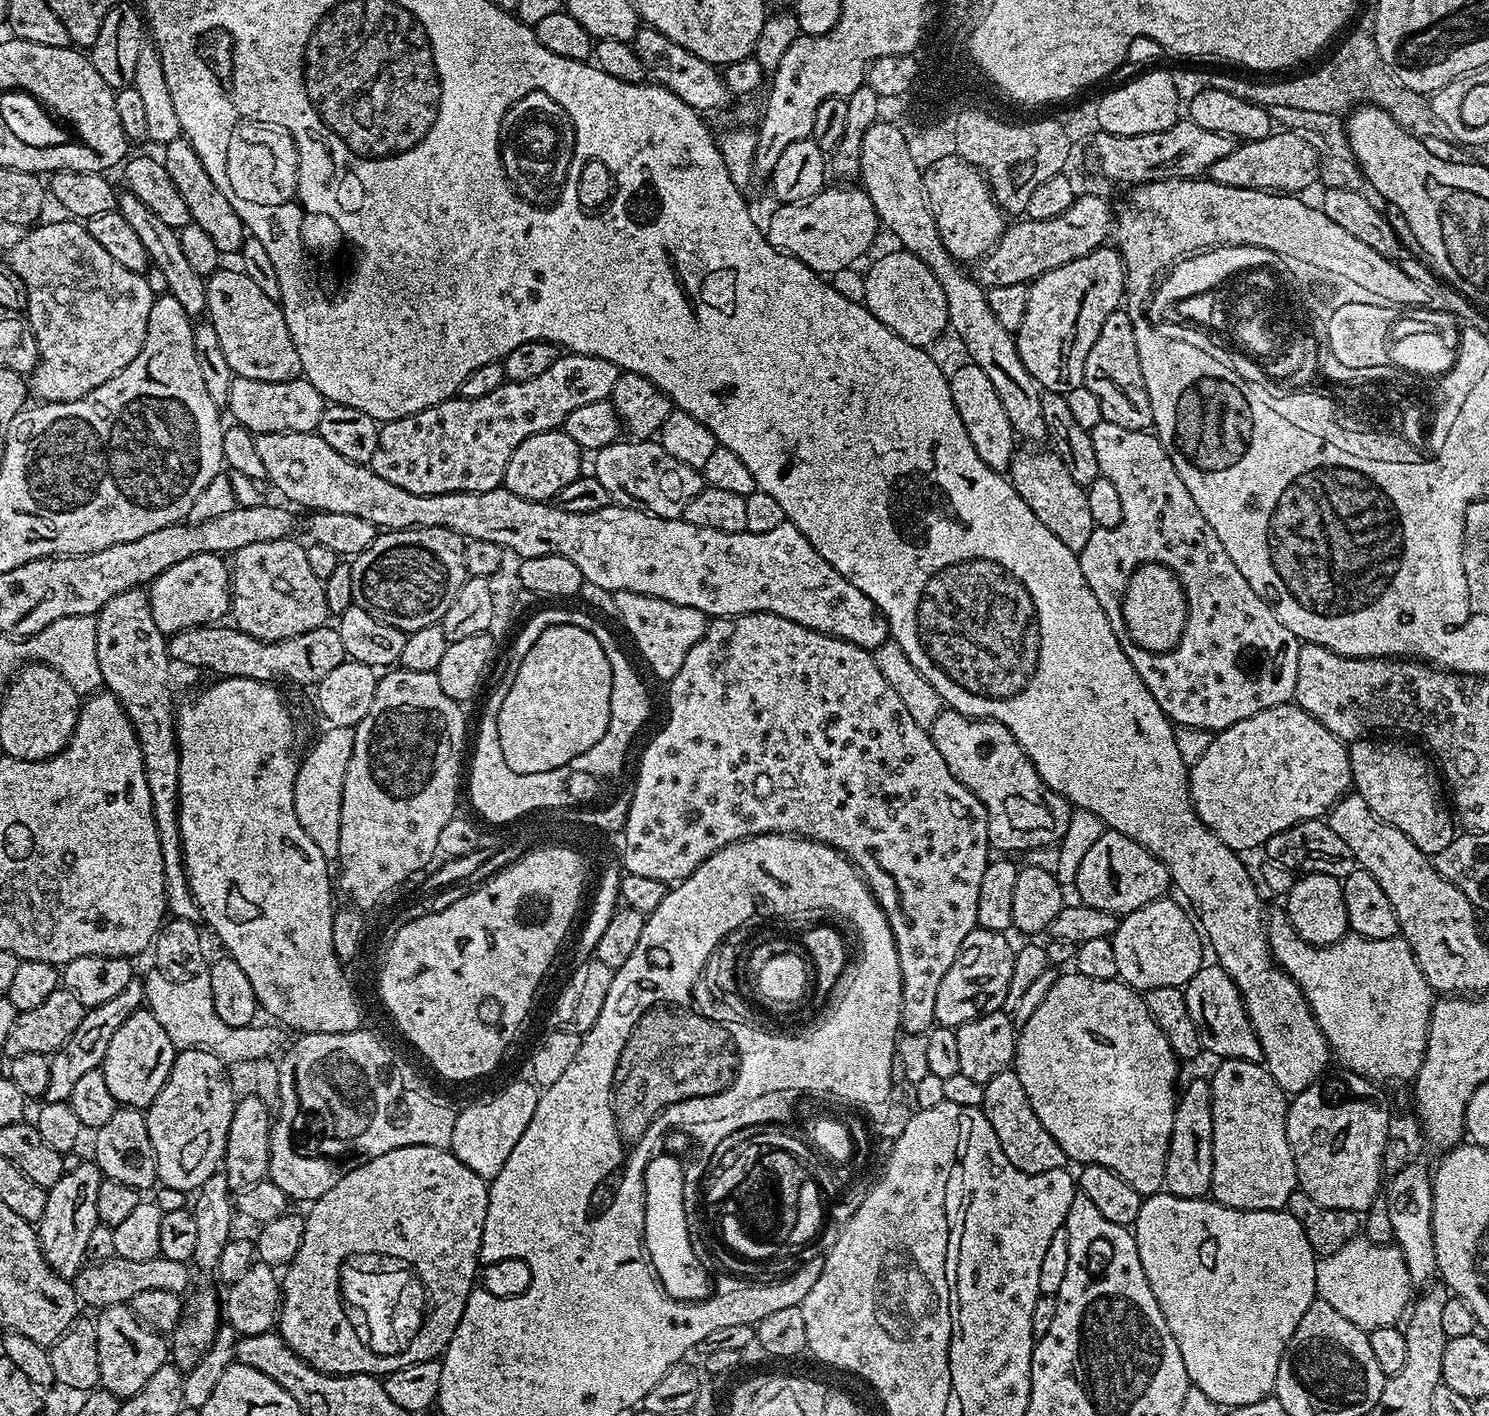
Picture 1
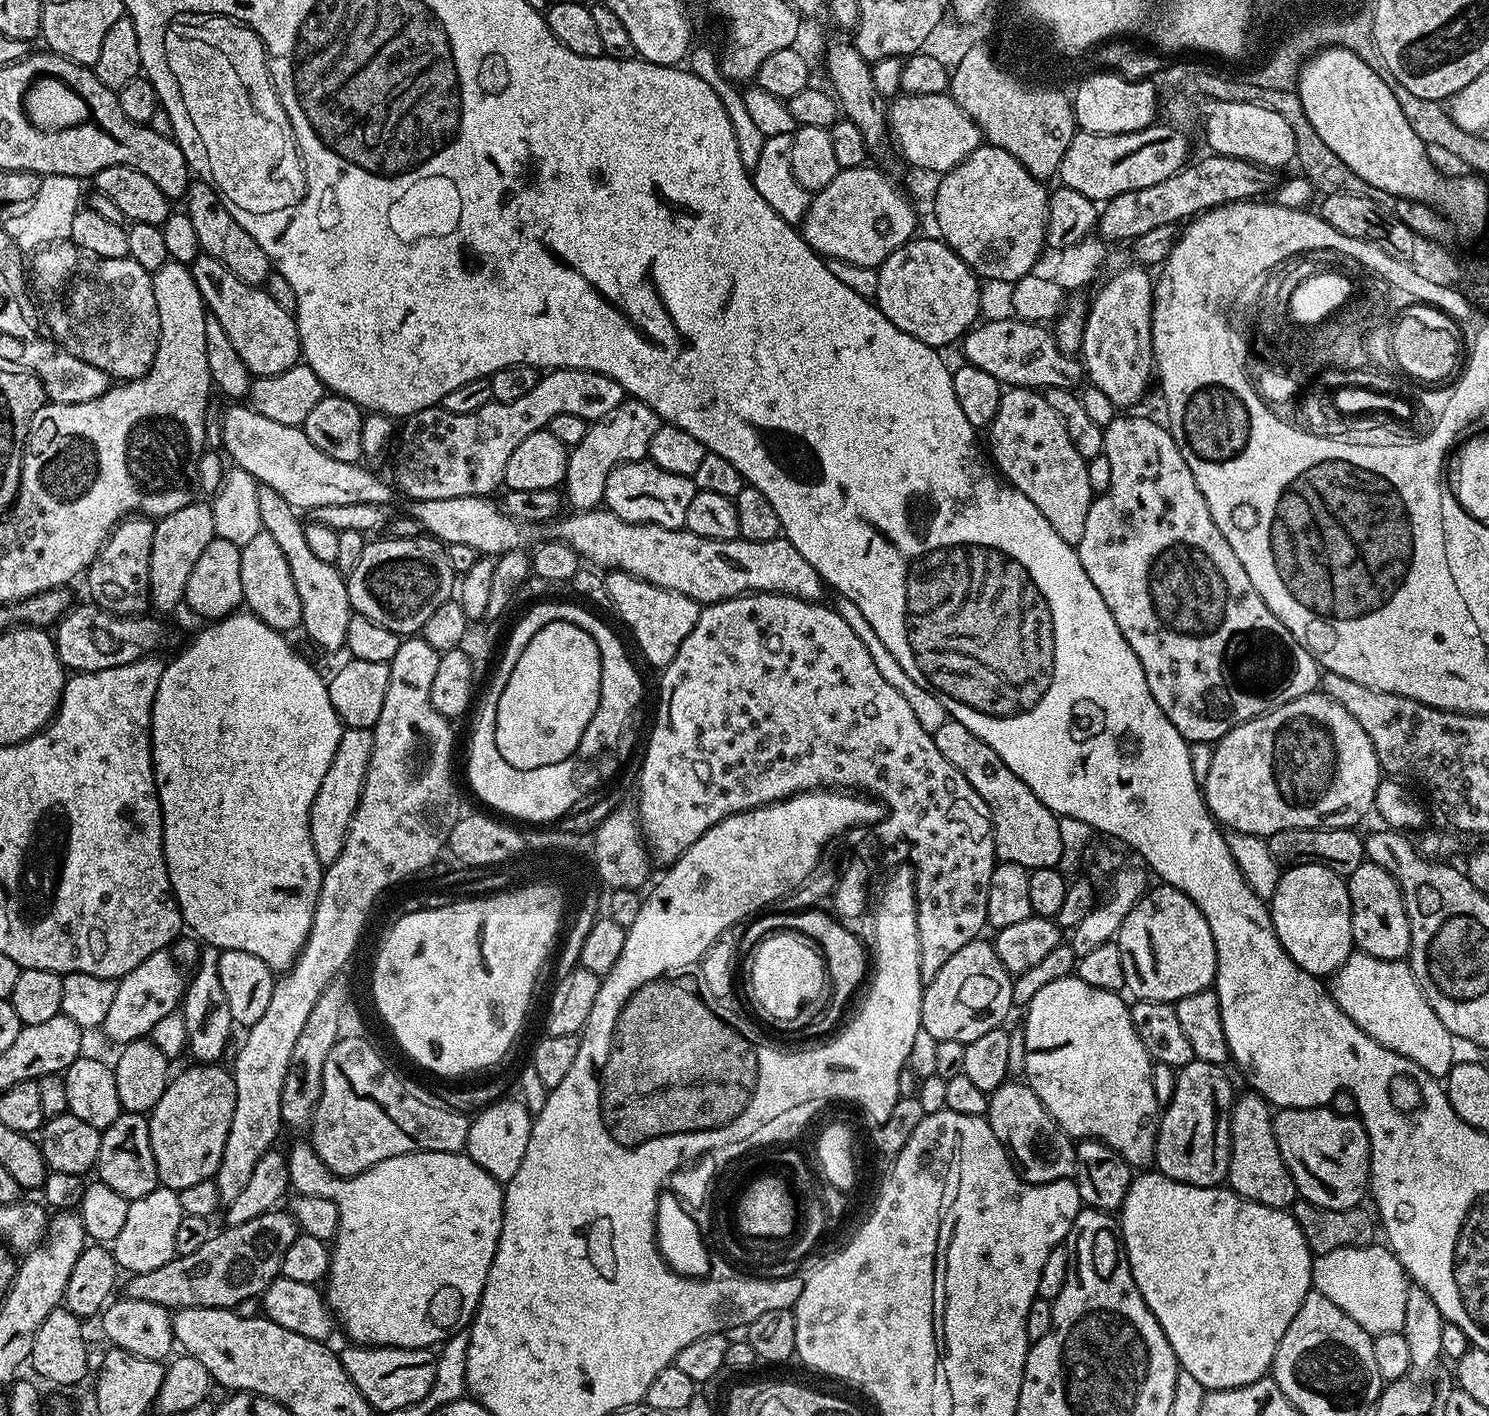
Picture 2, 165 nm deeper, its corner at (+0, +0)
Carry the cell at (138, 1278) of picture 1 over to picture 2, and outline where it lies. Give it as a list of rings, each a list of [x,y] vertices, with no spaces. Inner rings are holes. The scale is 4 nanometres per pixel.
[[[273,1210],[264,1212],[258,1218],[250,1218],[250,1222],[242,1222],[225,1227],[225,1232],[217,1231],[205,1242],[201,1248],[194,1250],[194,1254],[176,1256],[166,1266],[158,1266],[158,1270],[146,1270],[135,1273],[126,1289],[130,1298],[138,1298],[142,1302],[154,1302],[169,1310],[181,1308],[231,1308],[243,1300],[252,1300],[263,1294],[280,1275],[282,1258],[286,1258],[286,1250],[290,1250],[290,1242],[301,1235],[302,1229],[292,1218],[291,1211]]]

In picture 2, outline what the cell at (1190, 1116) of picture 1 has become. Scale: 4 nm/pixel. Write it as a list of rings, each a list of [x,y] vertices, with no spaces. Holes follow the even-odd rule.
[[[1195,1059],[1175,1073],[1172,1101],[1163,1105],[1156,1129],[1155,1167],[1190,1186],[1215,1188],[1225,1183],[1232,1149],[1234,1091],[1219,1064]]]

